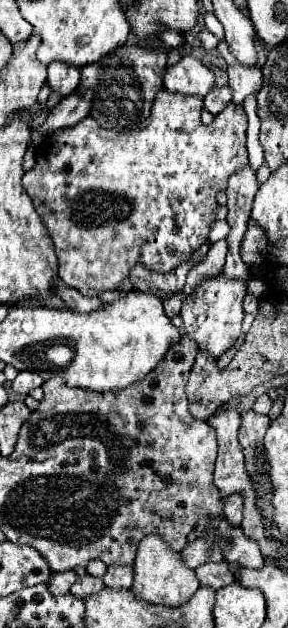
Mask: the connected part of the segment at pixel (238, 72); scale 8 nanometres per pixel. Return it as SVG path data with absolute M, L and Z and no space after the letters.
M219 42L217 48L219 48L221 56L227 60L227 66L229 66L229 70L227 70L227 74L229 74L229 86L233 90L233 104L239 106L239 104L245 102L245 98L249 94L257 94L259 88L263 86L261 72L255 70L255 68L247 68L243 64L239 64L231 56L231 52L229 52L229 48L227 48L225 42Z

